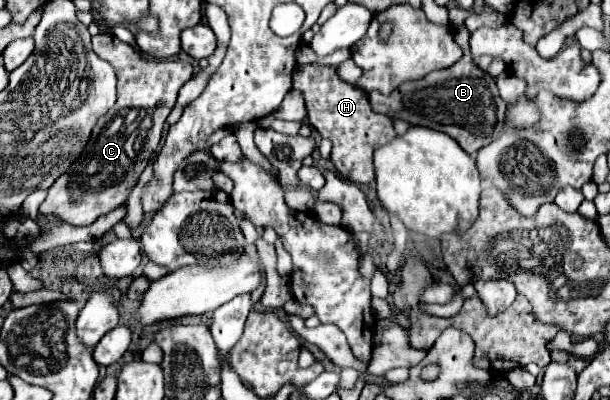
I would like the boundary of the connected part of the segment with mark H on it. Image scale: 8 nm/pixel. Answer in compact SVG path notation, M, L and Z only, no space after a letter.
M298 65L294 73L293 89L305 89L309 123L333 143L331 161L335 169L351 183L371 183L375 179L373 153L381 145L395 139L395 129L389 117L371 109L367 93L355 85L345 83L333 65Z

